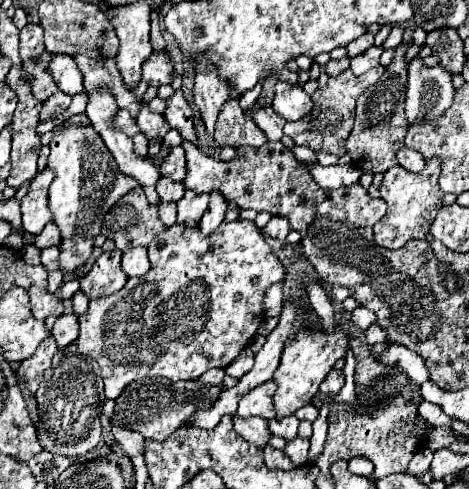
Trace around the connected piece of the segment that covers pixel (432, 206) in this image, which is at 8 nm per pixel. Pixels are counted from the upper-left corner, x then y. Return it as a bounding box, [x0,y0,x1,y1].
[374,161,442,249]

